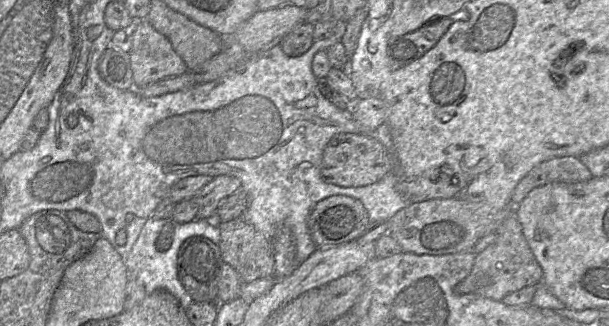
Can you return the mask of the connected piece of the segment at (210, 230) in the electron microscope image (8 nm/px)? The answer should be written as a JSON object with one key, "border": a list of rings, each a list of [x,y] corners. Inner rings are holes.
{"border":[[[151,215],[147,218],[136,242],[124,260],[130,278],[140,281],[147,293],[157,289],[168,290],[186,310],[193,299],[177,276],[177,256],[182,243],[192,236],[203,236],[219,244],[220,230],[218,222],[212,219],[196,218],[190,222],[178,223],[172,219],[160,219]]]}

